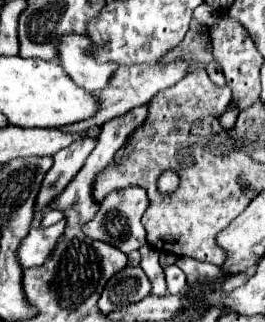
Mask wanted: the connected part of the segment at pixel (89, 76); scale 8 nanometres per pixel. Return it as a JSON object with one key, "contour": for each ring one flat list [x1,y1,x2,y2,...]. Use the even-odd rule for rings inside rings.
{"contour":[[65,35,61,39,61,65,69,71,69,77,79,85,85,87,89,93,99,93,107,87,109,79,113,77,115,69,119,67,113,61,97,63,89,53,91,39,85,35]]}

